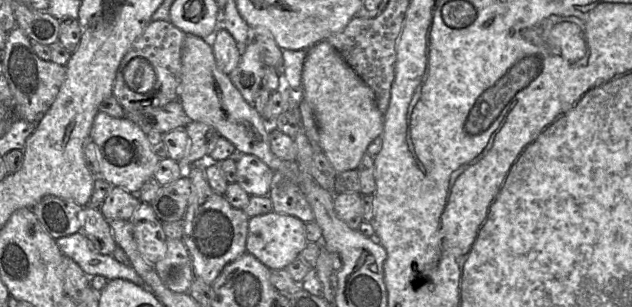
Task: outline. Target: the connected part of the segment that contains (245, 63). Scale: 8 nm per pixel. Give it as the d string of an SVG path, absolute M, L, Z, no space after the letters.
M250 40L241 49L238 65L228 74L233 85L239 90L245 101L251 105L261 87L264 66L257 44Z

